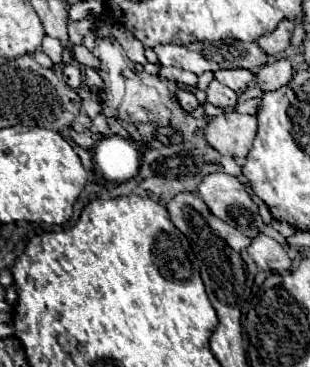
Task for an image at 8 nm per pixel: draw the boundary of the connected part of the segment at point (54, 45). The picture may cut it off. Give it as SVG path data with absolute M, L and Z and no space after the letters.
M45 37L43 39L43 53L47 53L53 61L53 65L57 69L61 69L61 57L63 57L63 47L57 39L51 39L51 37Z

